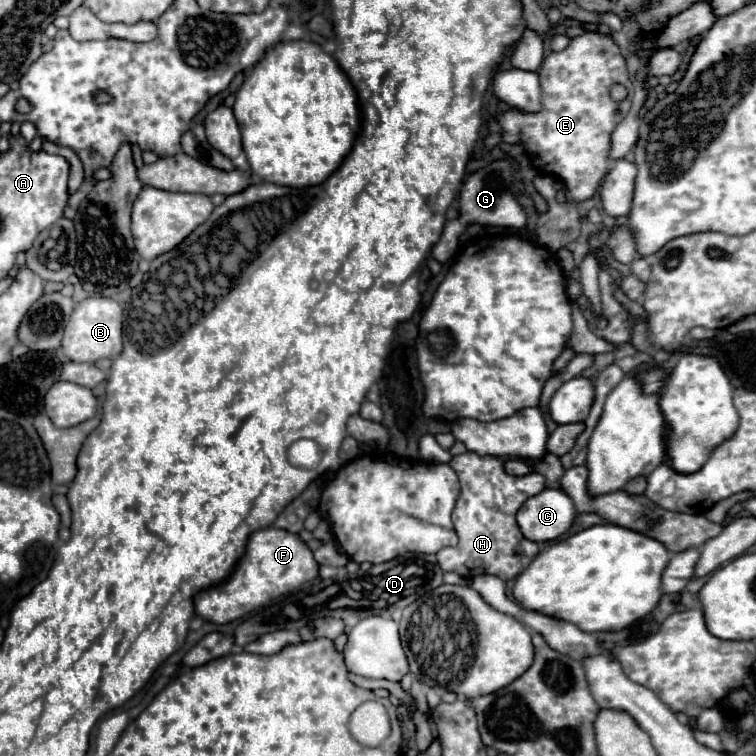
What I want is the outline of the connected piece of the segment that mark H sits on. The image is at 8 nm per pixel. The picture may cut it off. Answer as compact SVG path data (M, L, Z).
M472 451L456 455L450 467L456 471L462 485L452 513L454 529L460 541L456 547L444 547L436 553L438 565L444 571L454 571L466 579L484 573L496 575L502 581L514 579L516 573L520 573L522 569L522 559L516 553L516 545L522 541L516 513L526 499L544 489L544 477L538 473L508 477L508 473L504 473L504 463L498 457L476 457L476 453Z

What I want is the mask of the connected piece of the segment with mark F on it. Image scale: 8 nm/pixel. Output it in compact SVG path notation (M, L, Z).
M266 527L250 535L246 555L238 561L236 569L224 583L196 595L196 613L218 625L230 623L262 605L268 605L280 595L298 589L302 583L308 583L316 577L318 563L314 559L312 549L300 539L300 535L290 533L286 529Z

